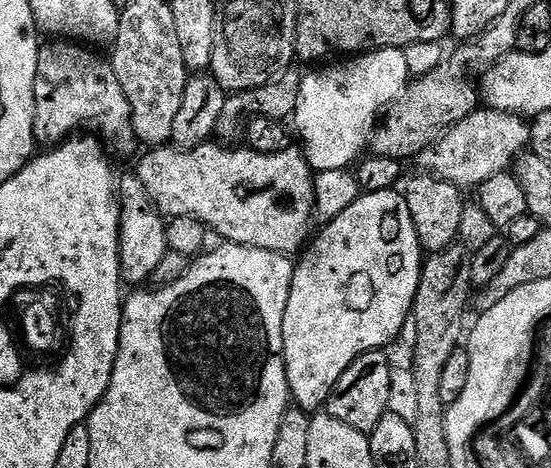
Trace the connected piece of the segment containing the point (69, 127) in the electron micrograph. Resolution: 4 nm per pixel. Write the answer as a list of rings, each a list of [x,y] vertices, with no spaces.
[[[51,39],[48,42],[48,45],[47,42],[40,44],[37,59],[36,142],[43,147],[55,147],[80,131],[90,131],[119,153],[127,153],[136,147],[130,101],[110,60],[99,54],[102,52],[70,39]]]

